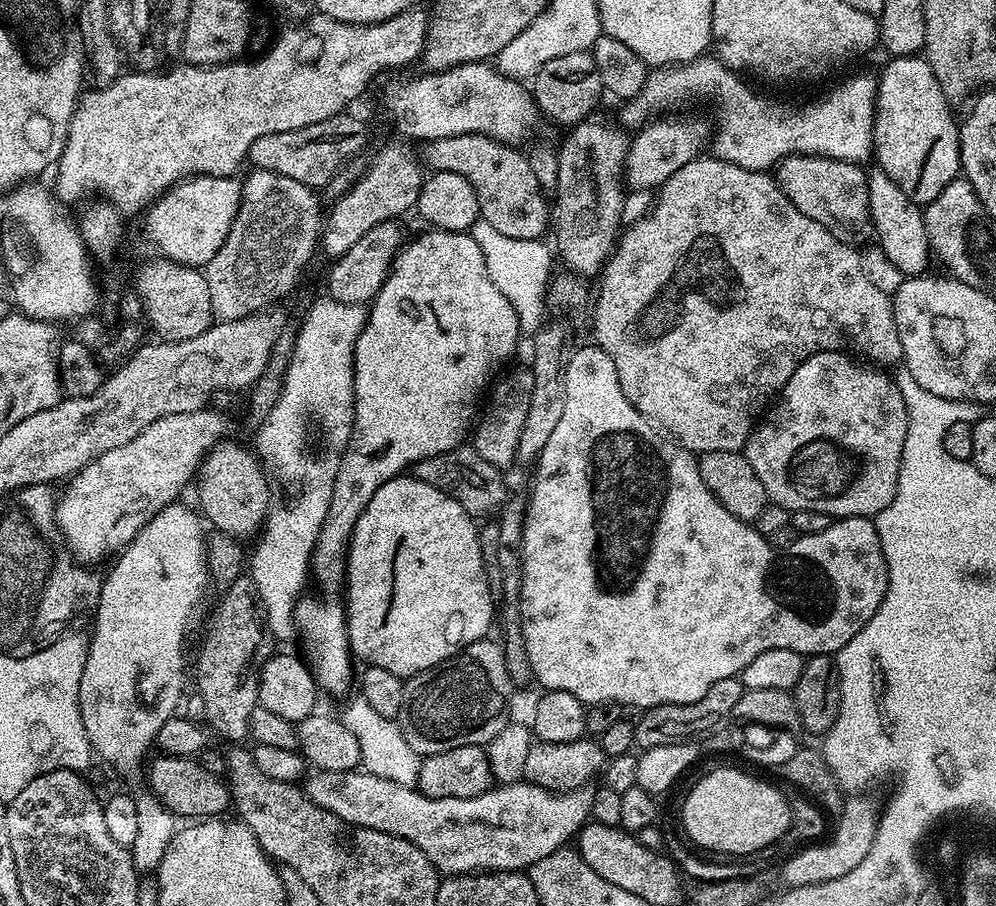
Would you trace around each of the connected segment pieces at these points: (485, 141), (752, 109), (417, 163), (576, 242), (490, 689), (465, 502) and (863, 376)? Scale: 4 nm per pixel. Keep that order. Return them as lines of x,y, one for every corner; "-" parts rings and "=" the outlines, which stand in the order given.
475,132
426,140
419,148
418,156
425,169
462,174
462,178
474,186
480,199
483,220
502,230
508,238
538,240
545,235
543,232
547,228
549,231
550,208
542,208
545,193
540,191
538,178
534,178
534,170
530,170
528,157
519,147
502,144
=
712,54
699,56
689,64
660,66
649,71
640,95
621,107
624,109
620,116
626,123
640,126
653,114
679,109
676,107
683,100
713,100
716,103
716,126
714,122
711,155
748,168
751,172
775,169
788,156
825,156
827,160
864,162
867,156
869,159
873,155
875,75
852,76
842,81
833,92
826,93
821,100
792,108
789,112
784,108
772,108
766,97
751,92
740,80
743,79
=
400,148
382,149
376,161
369,168
365,167
356,183
335,201
336,205
329,212
327,209
318,244
322,252
329,256
329,261
335,262
345,256
350,246
354,246
374,226
400,218
403,212
411,213
415,209
425,173
421,161
412,156
407,156
=
595,120
581,121
575,125
562,146
557,149
558,186
554,193
554,232
556,228
556,252
564,260
567,268
573,275
581,279
590,280
599,277
608,258
619,239
622,228
622,210
624,208
624,183
622,179
622,165
628,154
630,138
620,129
594,122
=
492,638
475,640
467,644
458,656
451,656
436,664
417,672
415,676
404,680
402,690
402,706
400,707
399,726
402,738
420,757
442,754
446,750
454,750
458,746
486,746
500,731
504,729
506,717
504,711
508,708
508,688
510,681
507,672
504,649
=
471,446
452,448
448,452
419,460
412,465
410,472
416,479
450,494
450,498
459,502
473,518
495,517
510,493
510,487
504,481
505,473
490,466
490,462
486,462
486,458
482,458
482,454
475,452
=
843,351
815,352
810,358
803,360
798,366
798,370
794,370
790,382
786,382
784,389
778,393
778,399
775,401
774,407
767,413
767,416
769,415
768,421
766,421
766,416
763,422
757,423
756,427
753,428
752,436
748,439
746,445
746,455
750,466
754,466
754,474
758,474
762,486
766,486
766,494
771,503
780,504
792,512
801,512
802,510
821,512
830,518
843,518
846,516
875,518
879,512
886,510
886,506
890,506
898,486
898,474
900,473
900,463
902,462
902,446
906,442
908,407
906,402
902,402
902,394
898,390
895,379
889,373
888,376
884,373
887,371
876,366
869,366
864,362
855,364
848,356
851,355
845,354

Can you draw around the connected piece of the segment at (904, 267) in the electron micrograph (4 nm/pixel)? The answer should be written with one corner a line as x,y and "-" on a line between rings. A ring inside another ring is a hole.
869,171
867,178
872,227
880,248
886,250
890,262
894,262
894,266
898,266
898,270
902,270
905,277
927,273
929,271
930,249
921,205
906,198
906,194
902,194
902,190
898,190
896,183
884,172

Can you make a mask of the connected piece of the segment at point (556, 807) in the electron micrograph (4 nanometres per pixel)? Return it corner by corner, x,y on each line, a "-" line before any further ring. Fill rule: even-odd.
367,770
313,771
302,786
305,797
325,811
353,825
378,829
418,846
443,875
475,871
521,871
567,845
589,821
595,787
587,784
564,793
551,792
529,780
497,785
474,798
430,799
419,789
382,778

